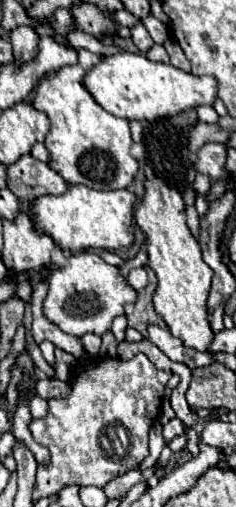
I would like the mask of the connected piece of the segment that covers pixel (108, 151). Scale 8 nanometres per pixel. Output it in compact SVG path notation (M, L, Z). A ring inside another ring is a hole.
M78 50L78 64L60 68L58 72L40 80L34 90L32 106L44 112L50 120L50 130L44 138L44 146L50 154L48 166L58 172L68 184L88 186L92 190L120 190L128 188L138 170L138 162L130 154L132 138L128 120L116 118L96 104L86 92L82 76L98 64L100 56L90 50ZM110 158L110 162L108 162Z

